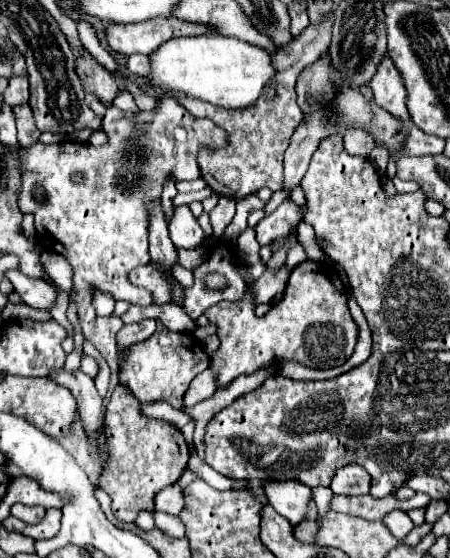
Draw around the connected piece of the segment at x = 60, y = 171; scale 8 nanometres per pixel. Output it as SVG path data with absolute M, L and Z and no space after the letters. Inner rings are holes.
M161 94L157 98L157 108L151 112L139 112L137 116L129 118L123 110L109 106L103 124L103 132L107 134L107 142L103 146L91 146L81 142L61 142L45 146L41 142L27 148L25 162L23 162L23 188L19 194L19 208L23 214L35 214L35 230L41 244L49 250L59 252L65 260L73 266L73 290L89 290L89 286L97 286L99 290L111 292L115 300L129 300L137 306L153 304L153 294L145 288L137 288L129 282L129 272L137 266L149 264L149 250L147 250L147 234L149 234L149 200L161 200L161 190L165 180L173 178L175 182L181 180L195 180L201 176L197 156L201 148L225 148L227 132L219 128L209 118L193 118L189 112L177 104L177 98L171 94ZM83 172L85 182L73 184L71 174ZM33 188L45 188L45 200L33 200Z

